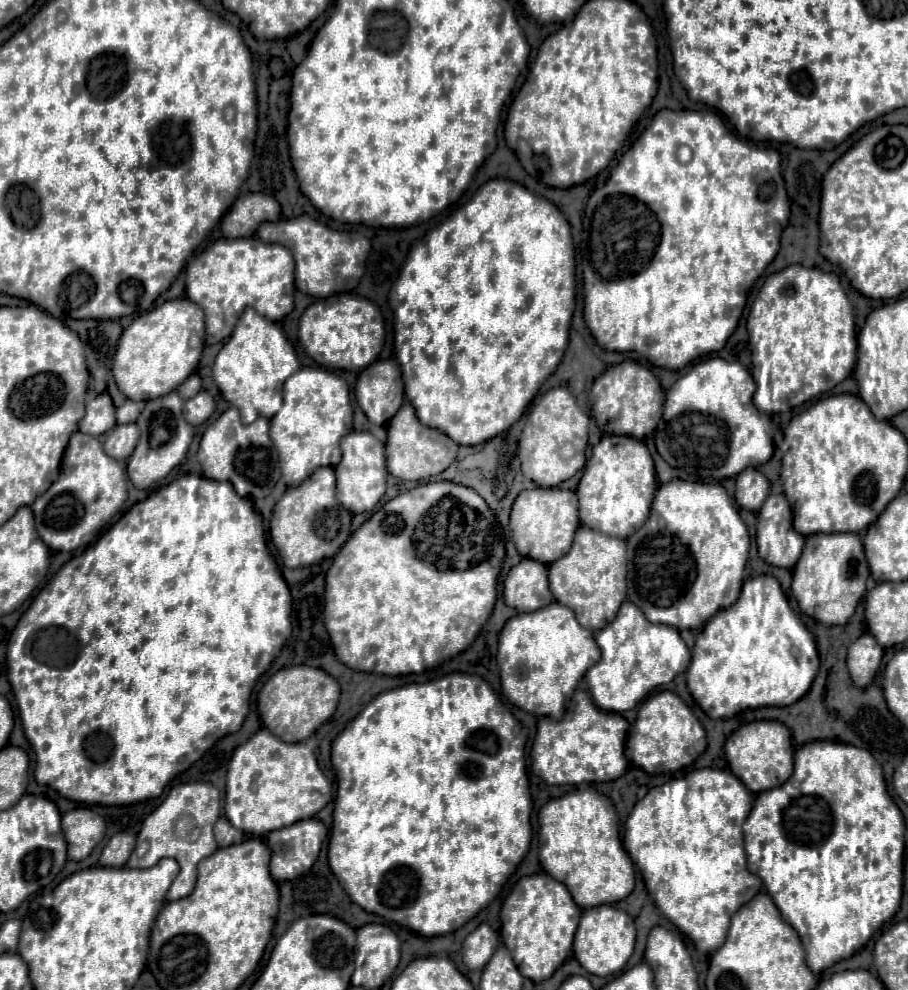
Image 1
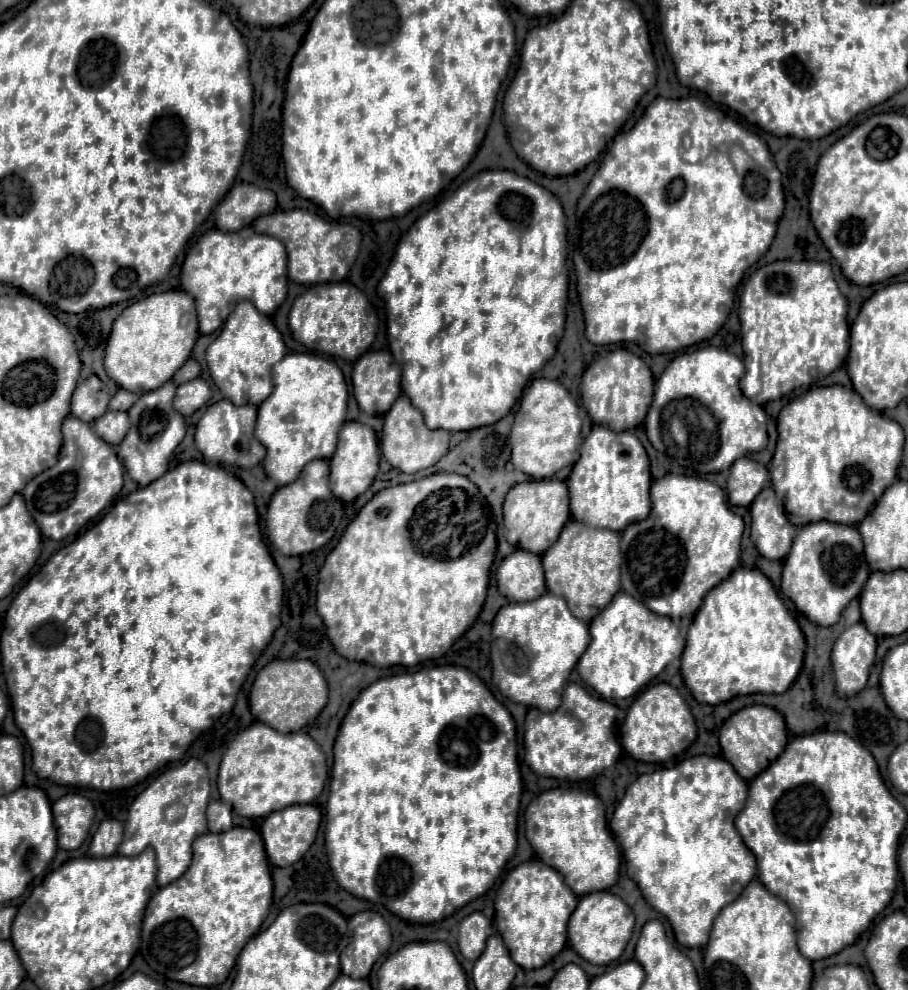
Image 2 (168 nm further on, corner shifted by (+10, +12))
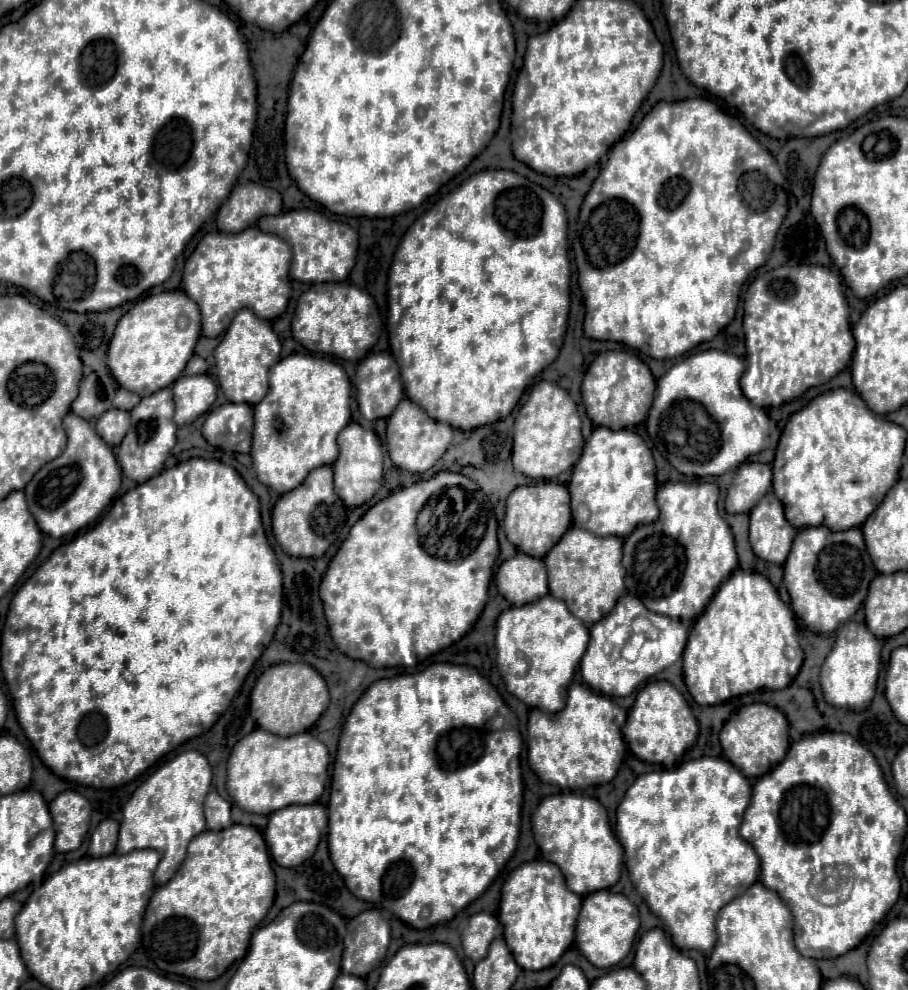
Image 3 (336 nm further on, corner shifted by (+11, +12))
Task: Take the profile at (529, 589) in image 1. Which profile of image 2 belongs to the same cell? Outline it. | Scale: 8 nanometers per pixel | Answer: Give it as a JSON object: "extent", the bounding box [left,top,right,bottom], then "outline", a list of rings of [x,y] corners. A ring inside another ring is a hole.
{"extent":[497,548,547,602],"outline":[[[517,548],[497,568],[497,588],[511,602],[527,602],[543,596],[547,588],[541,556]]]}

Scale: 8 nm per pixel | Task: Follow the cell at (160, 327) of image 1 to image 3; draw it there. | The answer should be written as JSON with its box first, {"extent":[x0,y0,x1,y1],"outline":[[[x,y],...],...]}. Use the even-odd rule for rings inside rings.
{"extent":[108,290,200,396],"outline":[[[182,290],[162,292],[140,300],[116,324],[108,348],[108,368],[116,382],[140,396],[170,386],[194,354],[200,338],[200,308]]]}

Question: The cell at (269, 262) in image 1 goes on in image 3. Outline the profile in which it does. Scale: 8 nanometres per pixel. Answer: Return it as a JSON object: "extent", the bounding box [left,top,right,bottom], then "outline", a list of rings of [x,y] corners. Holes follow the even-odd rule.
{"extent":[182,226,290,338],"outline":[[[250,226],[238,234],[214,232],[206,234],[184,266],[182,288],[200,306],[202,334],[208,338],[220,336],[240,308],[254,310],[264,320],[274,320],[284,314],[290,298],[290,246],[274,234],[266,234]]]}

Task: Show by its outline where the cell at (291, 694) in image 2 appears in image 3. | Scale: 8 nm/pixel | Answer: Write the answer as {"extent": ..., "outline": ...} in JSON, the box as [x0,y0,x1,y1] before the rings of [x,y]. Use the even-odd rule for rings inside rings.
{"extent":[250,664,328,736],"outline":[[[274,664],[256,682],[250,694],[250,714],[260,728],[278,736],[306,732],[316,724],[328,706],[328,688],[324,678],[308,664]]]}

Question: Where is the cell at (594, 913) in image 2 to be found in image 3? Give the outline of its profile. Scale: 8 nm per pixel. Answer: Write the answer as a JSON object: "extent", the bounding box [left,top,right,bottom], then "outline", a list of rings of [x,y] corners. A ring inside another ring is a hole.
{"extent":[576,890,640,968],"outline":[[[610,890],[592,892],[584,898],[580,916],[576,920],[576,946],[578,950],[600,968],[610,968],[618,964],[632,948],[632,942],[636,938],[640,926],[638,908],[622,894],[614,894]]]}

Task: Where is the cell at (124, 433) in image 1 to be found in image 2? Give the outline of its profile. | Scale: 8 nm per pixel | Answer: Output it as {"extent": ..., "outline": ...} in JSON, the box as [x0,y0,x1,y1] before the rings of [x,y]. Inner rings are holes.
{"extent":[95,412,129,446],"outline":[[[105,412],[99,420],[95,420],[95,432],[97,436],[101,436],[105,442],[117,446],[123,436],[127,434],[129,428],[129,420],[127,420],[127,412]]]}

